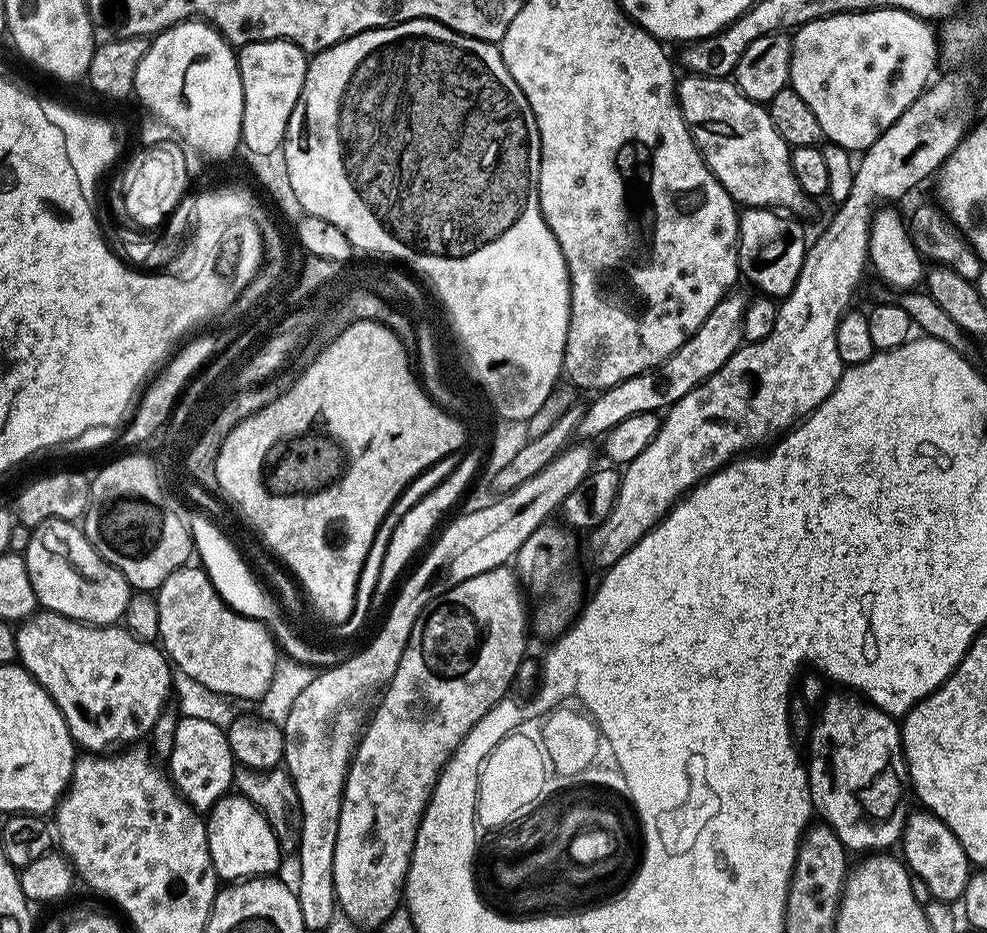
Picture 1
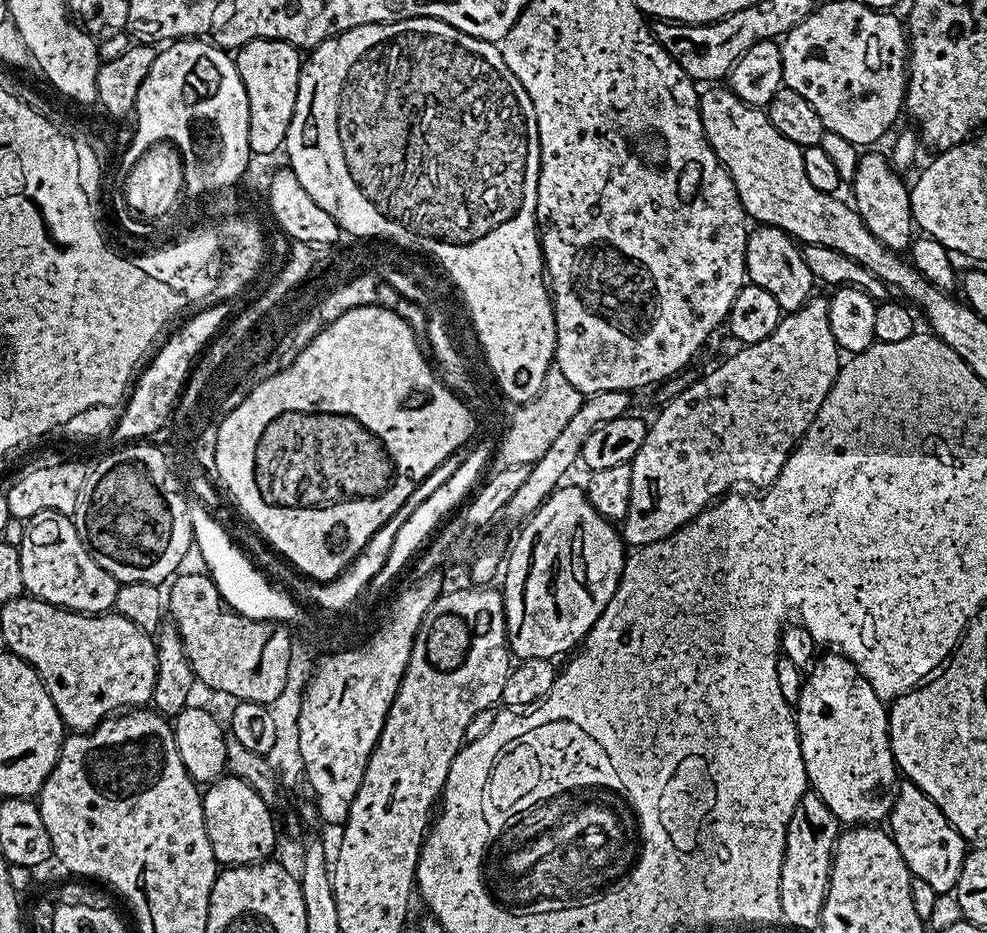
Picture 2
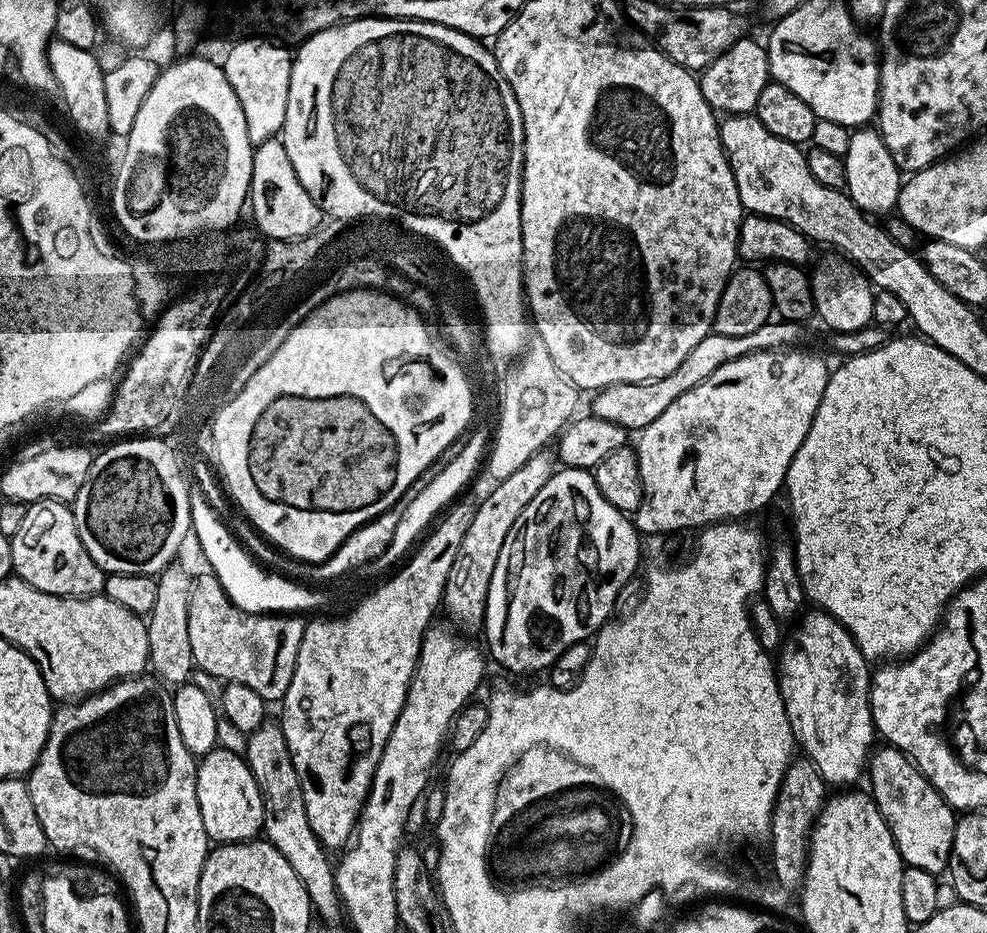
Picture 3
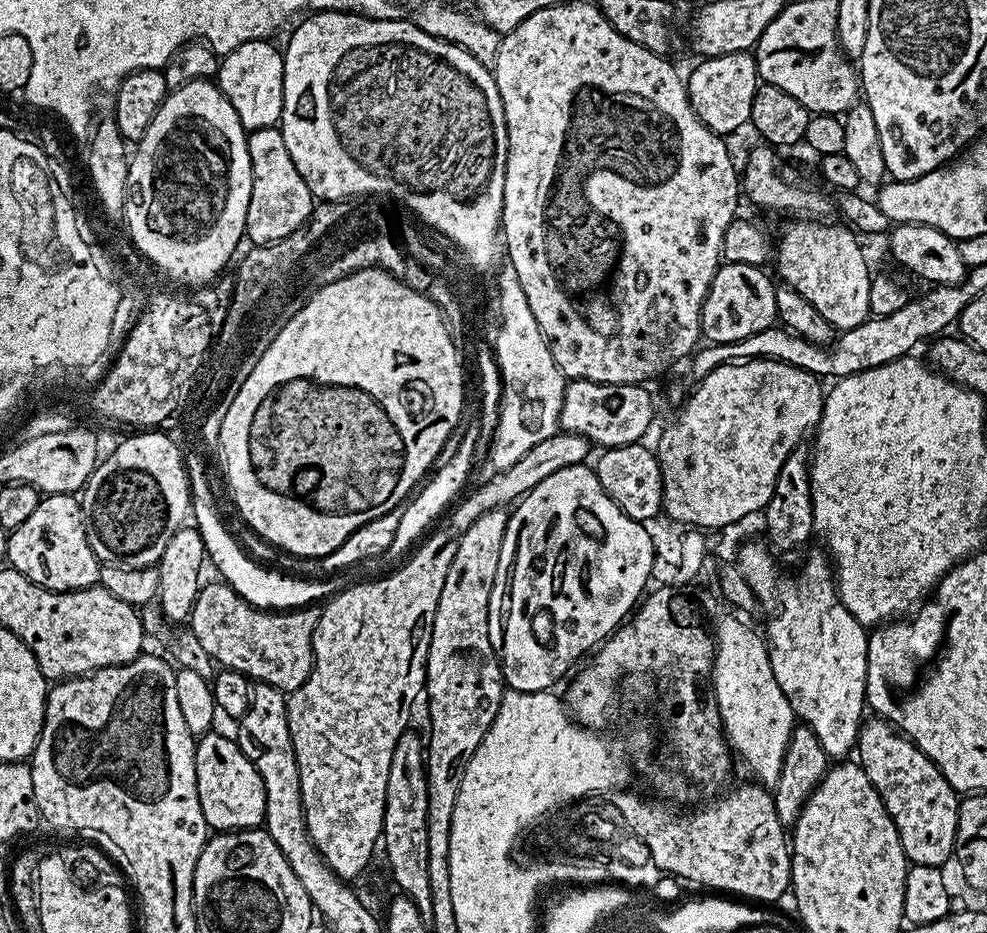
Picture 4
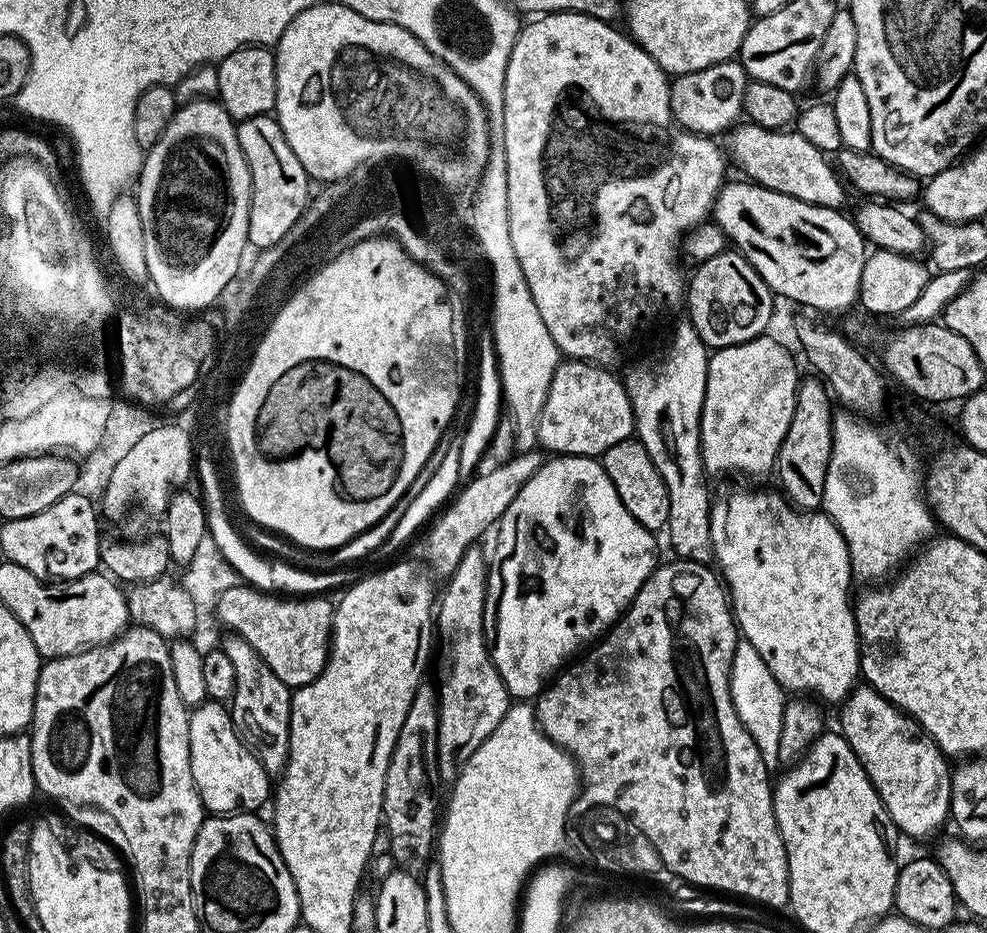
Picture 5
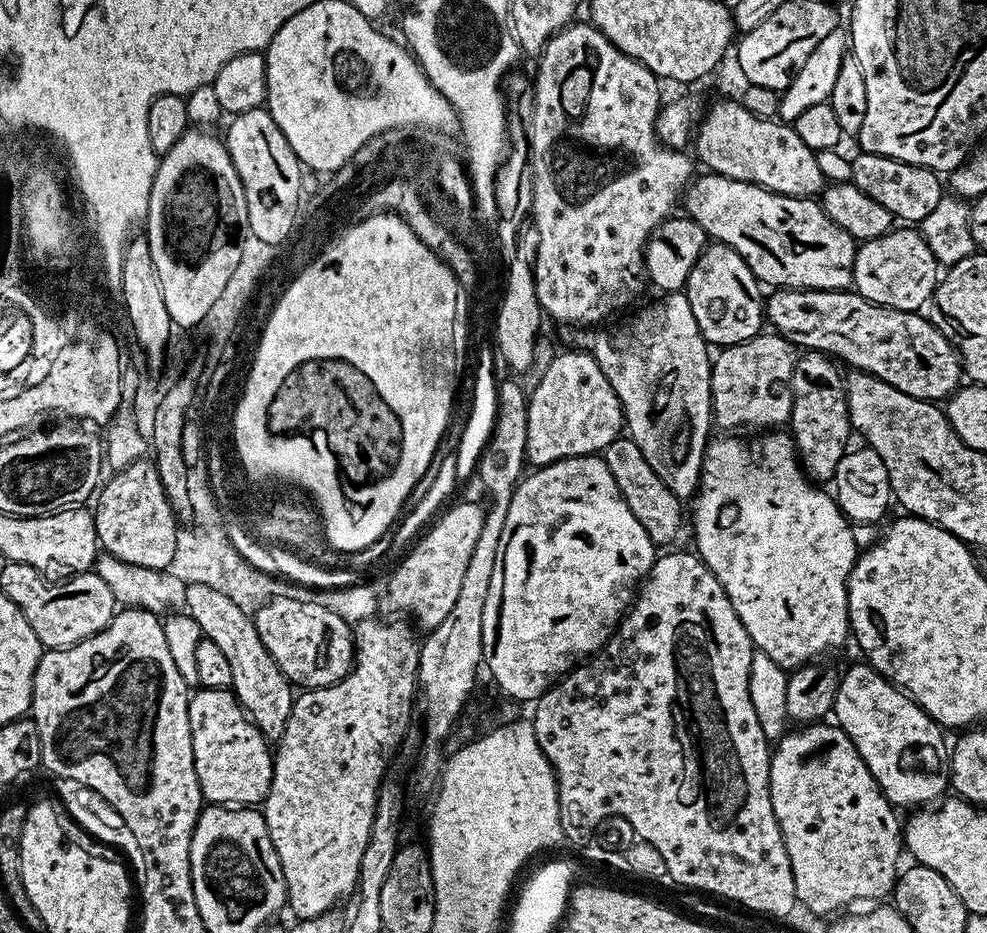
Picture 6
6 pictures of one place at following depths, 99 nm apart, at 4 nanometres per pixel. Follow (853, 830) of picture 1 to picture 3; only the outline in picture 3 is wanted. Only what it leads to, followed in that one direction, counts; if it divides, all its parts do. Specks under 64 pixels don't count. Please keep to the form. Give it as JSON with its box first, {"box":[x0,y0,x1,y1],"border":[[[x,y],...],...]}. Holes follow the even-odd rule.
{"box":[778,610,874,786],"border":[[[823,610],[810,612],[799,621],[800,629],[793,636],[791,633],[790,639],[783,645],[778,656],[778,679],[782,702],[795,743],[799,747],[800,744],[804,747],[803,755],[814,762],[818,774],[822,774],[825,785],[852,786],[859,776],[865,775],[874,751],[872,707],[868,701],[870,664],[860,653],[860,647],[854,642],[854,638],[834,617]]]}

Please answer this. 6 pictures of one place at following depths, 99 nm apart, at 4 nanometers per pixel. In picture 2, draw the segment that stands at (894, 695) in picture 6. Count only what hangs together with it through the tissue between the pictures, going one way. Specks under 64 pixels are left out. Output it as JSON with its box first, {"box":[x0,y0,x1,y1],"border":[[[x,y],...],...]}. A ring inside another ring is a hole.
{"box":[887,799,965,894],"border":[[[919,799],[898,801],[892,808],[892,817],[889,818],[887,827],[913,877],[922,882],[930,882],[937,894],[951,893],[960,876],[960,867],[964,864],[965,837],[945,820],[931,800]]]}

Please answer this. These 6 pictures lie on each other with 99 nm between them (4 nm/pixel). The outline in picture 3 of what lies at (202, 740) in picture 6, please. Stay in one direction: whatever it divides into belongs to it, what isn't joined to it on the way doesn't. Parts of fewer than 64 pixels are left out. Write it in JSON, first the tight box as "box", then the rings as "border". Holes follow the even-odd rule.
{"box":[196,746,264,844],"border":[[[219,746],[208,752],[196,765],[196,793],[202,826],[209,841],[242,844],[257,839],[264,827],[264,799],[247,759],[239,752]]]}

